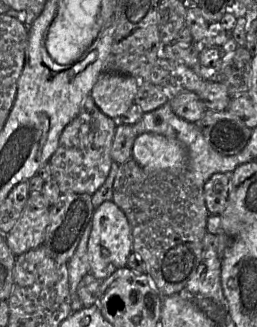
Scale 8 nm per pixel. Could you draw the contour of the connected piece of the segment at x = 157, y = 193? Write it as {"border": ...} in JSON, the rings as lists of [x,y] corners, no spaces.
{"border":[[[133,158],[128,159],[125,163],[122,163],[119,166],[117,176],[114,181],[113,187],[113,202],[125,213],[132,230],[133,236],[133,252],[138,254],[144,264],[145,271],[149,278],[151,279],[154,286],[158,289],[160,294],[163,297],[172,296],[175,294],[183,293],[186,283],[189,281],[191,276],[196,271],[198,265],[202,260],[203,253],[203,239],[207,233],[207,219],[209,216],[208,209],[205,204],[204,199],[204,188],[198,188],[195,183],[195,177],[187,169],[187,166],[183,169],[169,169],[169,170],[160,170],[160,169],[150,169],[140,166]]]}

